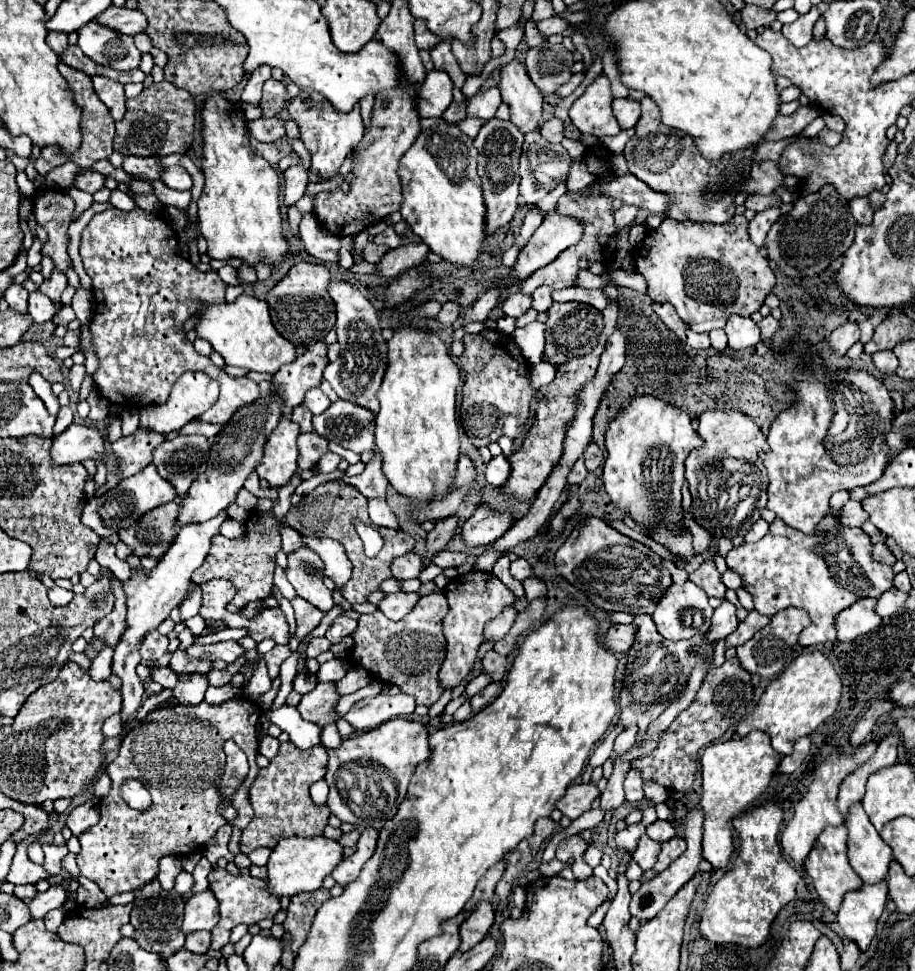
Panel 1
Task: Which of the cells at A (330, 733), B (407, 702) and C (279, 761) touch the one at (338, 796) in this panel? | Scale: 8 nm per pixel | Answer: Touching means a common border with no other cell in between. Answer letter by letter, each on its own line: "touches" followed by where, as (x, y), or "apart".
A: touches (335, 747)
B: touches (379, 724)
C: touches (327, 763)

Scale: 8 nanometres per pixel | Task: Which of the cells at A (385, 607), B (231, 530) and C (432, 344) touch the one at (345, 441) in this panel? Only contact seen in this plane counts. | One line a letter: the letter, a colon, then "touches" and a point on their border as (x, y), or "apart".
A: apart
B: apart
C: touches (373, 430)

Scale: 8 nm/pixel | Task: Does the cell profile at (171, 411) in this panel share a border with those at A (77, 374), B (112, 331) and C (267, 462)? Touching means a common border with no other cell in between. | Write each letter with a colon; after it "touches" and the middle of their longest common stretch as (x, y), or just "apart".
A: apart
B: touches (176, 381)
C: apart

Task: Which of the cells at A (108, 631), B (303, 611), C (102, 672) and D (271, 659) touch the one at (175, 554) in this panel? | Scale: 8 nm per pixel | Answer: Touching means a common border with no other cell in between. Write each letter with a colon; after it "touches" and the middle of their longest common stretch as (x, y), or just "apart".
A: touches (125, 613)
B: apart
C: touches (111, 660)
D: apart

